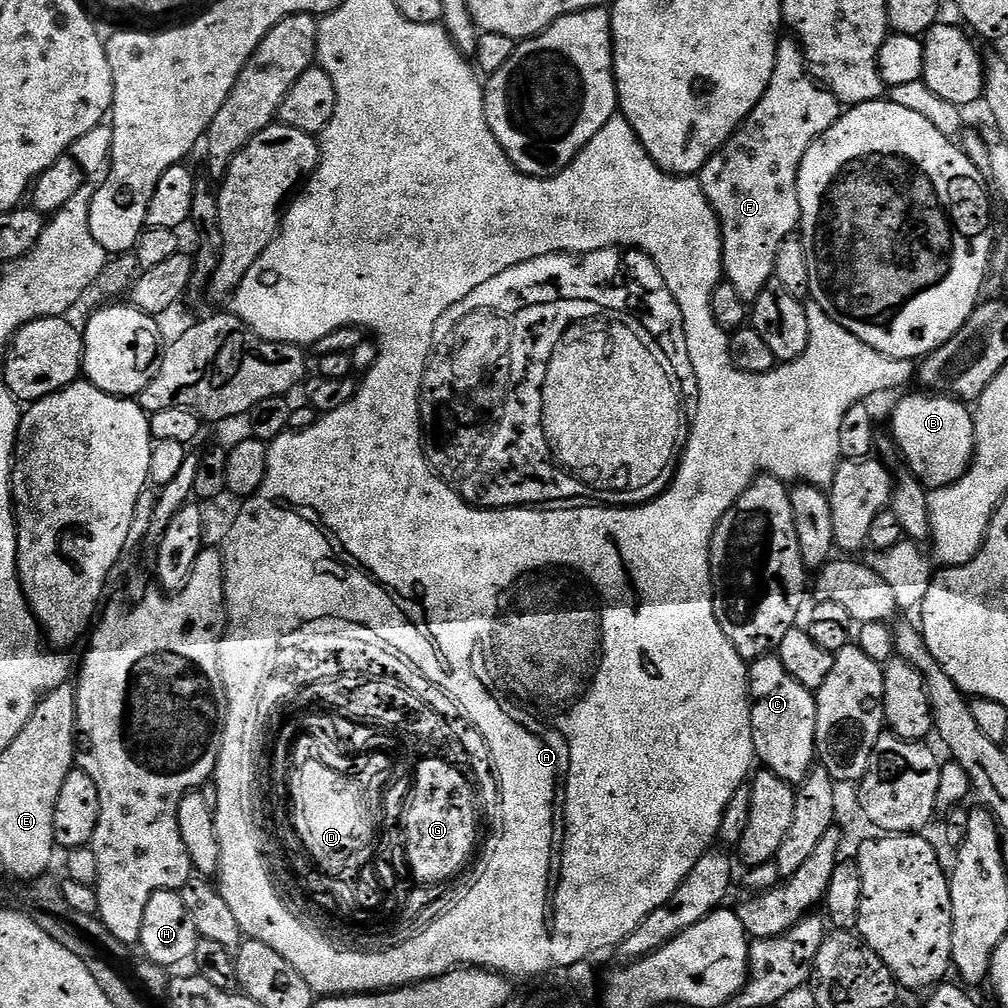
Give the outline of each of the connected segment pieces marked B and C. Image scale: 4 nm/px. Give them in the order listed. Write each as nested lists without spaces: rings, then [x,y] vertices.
[[[923,394],[924,396],[904,396],[896,404],[892,412],[891,439],[895,440],[903,463],[920,483],[929,489],[944,488],[961,480],[965,470],[972,465],[972,457],[976,454],[977,421],[968,413],[969,405],[951,396],[943,394]]]
[[[776,654],[751,661],[748,683],[752,698],[752,737],[757,761],[767,771],[778,774],[778,778],[787,784],[803,784],[818,760],[814,693],[790,678],[786,666],[782,666],[779,655]]]

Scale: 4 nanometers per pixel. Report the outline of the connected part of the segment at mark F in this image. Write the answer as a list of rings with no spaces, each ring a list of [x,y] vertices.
[[[781,39],[776,46],[776,61],[774,62],[774,74],[770,74],[770,82],[766,86],[766,94],[762,94],[762,98],[758,102],[758,106],[754,106],[754,110],[750,110],[750,114],[742,123],[740,128],[728,141],[721,146],[712,157],[704,163],[703,168],[698,173],[698,179],[702,190],[706,194],[706,198],[710,202],[710,206],[716,211],[716,216],[720,220],[720,227],[724,234],[724,274],[727,283],[734,286],[734,290],[738,290],[738,294],[742,294],[745,298],[755,298],[763,288],[769,287],[770,281],[776,274],[776,259],[778,258],[778,246],[782,246],[782,242],[786,242],[789,236],[793,235],[800,227],[800,203],[798,202],[798,174],[802,166],[802,158],[806,158],[806,150],[810,150],[810,146],[817,140],[826,130],[830,130],[830,126],[834,126],[834,122],[840,119],[842,115],[842,105],[837,100],[833,92],[829,92],[827,88],[821,86],[817,81],[813,80],[812,73],[808,71],[808,62],[804,58],[804,50],[800,47],[795,39]]]

